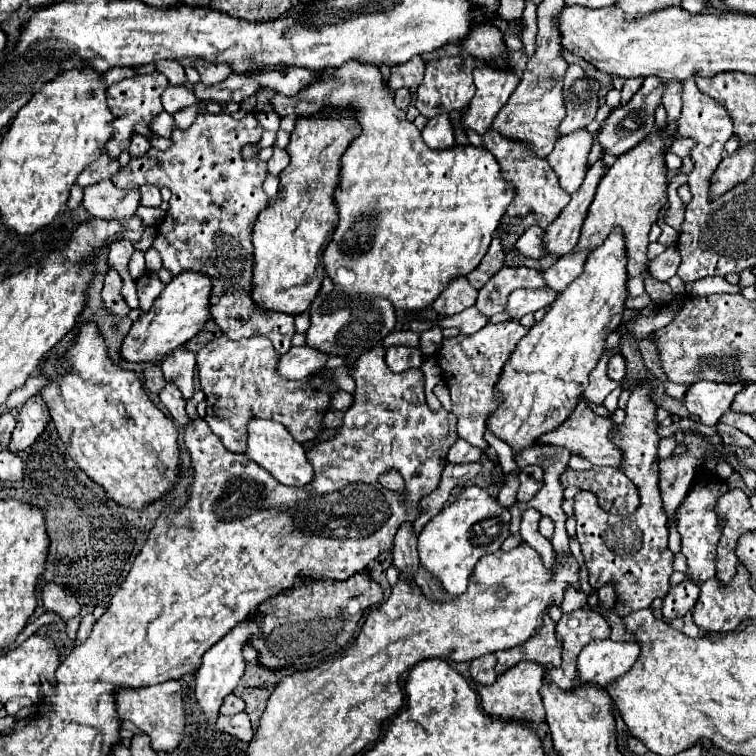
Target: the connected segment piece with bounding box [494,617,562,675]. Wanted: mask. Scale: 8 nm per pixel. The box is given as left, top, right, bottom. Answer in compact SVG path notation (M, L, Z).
M546 617L542 629L538 629L524 645L498 651L494 653L498 663L496 663L496 673L502 675L510 667L514 667L520 661L536 661L540 665L554 665L558 667L562 663L562 645L556 639L554 633L554 623Z

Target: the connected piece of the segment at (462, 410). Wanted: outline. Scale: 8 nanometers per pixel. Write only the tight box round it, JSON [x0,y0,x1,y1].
[438,321,528,451]

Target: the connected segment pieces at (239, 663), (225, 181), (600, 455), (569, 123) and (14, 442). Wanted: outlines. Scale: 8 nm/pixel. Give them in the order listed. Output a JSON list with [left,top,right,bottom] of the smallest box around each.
[[194,621,258,719],[112,111,294,355],[540,399,624,469],[558,65,598,137],[8,397,50,453]]

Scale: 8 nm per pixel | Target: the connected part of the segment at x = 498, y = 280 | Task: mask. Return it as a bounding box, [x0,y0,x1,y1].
[476,265,546,317]

